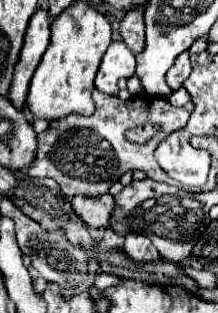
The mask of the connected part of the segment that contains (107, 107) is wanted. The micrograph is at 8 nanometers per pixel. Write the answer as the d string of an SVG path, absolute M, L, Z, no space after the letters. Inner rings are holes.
M93 91L95 101L95 113L89 117L83 115L67 115L65 119L57 119L49 123L49 129L45 133L37 135L39 149L37 157L27 171L31 177L51 177L59 183L63 195L85 195L85 197L97 197L109 191L109 187L119 181L119 177L127 171L141 169L149 179L169 183L173 185L173 179L159 167L153 153L157 145L171 135L177 129L183 129L187 125L189 113L193 111L193 103L189 101L183 107L173 107L167 99L153 97L153 95L135 95L127 101L121 101L117 95L105 95L101 91ZM141 123L159 123L161 131L147 141L145 145L129 143L123 133L129 127L141 125Z

